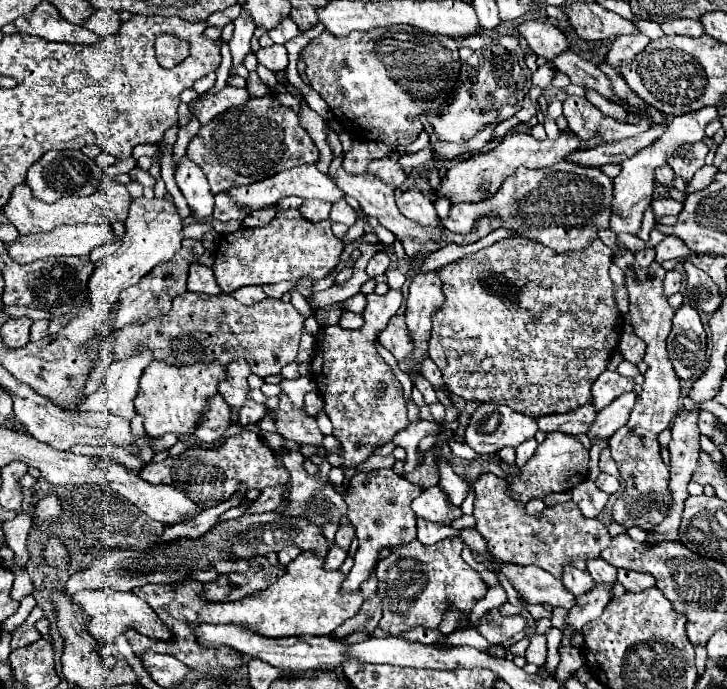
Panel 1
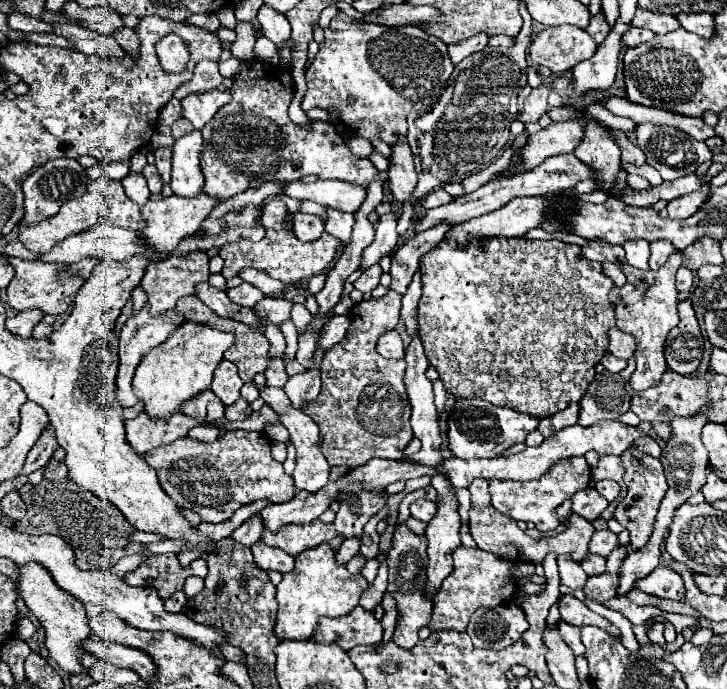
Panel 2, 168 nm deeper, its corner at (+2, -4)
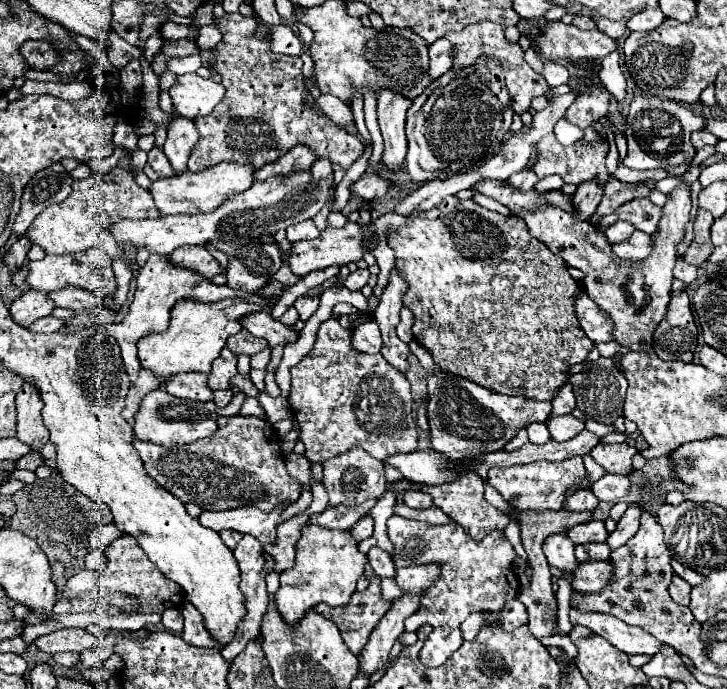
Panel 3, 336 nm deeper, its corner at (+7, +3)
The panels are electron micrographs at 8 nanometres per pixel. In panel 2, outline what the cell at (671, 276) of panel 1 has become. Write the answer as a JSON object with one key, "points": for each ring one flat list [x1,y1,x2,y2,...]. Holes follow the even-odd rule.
{"points":[[681,266,681,268,677,270,677,290,679,290,679,292,683,292,683,290,691,290,691,286,693,286,693,278,695,278,695,274,693,274,689,268]]}

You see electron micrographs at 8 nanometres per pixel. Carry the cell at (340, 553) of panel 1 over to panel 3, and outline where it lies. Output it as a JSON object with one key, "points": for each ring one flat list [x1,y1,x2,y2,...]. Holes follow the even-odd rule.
{"points":[[362,517,352,529,350,529,350,535,354,541,362,541,362,539,368,539,372,535,372,529,374,529,374,523,370,517]]}

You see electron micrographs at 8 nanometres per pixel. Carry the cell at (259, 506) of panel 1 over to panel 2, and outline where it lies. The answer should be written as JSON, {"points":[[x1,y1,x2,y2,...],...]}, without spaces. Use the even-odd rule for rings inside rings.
{"points":[[255,514,251,516,247,522,243,522,233,534,231,538,243,546,251,546,255,544,259,538,261,538,261,532,263,532,263,524,261,524,261,518]]}

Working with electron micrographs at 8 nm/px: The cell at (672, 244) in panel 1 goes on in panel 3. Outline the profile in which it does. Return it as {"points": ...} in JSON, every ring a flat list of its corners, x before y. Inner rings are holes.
{"points":[[634,231,628,241,612,245,612,247,614,247,616,255,624,261,642,261,652,253,654,241,652,241,652,235,648,235,644,231]]}

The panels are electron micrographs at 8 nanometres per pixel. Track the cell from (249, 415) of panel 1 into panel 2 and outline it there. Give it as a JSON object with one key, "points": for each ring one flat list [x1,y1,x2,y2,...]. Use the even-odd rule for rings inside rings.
{"points":[[239,398,233,406,225,406,225,418,229,418,229,420,243,420,249,416,249,412,251,412,251,408,243,398]]}

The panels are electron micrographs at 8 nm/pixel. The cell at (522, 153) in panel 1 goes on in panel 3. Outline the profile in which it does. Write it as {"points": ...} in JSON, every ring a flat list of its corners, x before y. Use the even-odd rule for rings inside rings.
{"points":[[602,85,590,87,584,95,580,95,580,99,576,99,576,103,568,107,564,119,578,125,580,129,592,127,602,117,606,117,608,103,610,103,610,93]]}

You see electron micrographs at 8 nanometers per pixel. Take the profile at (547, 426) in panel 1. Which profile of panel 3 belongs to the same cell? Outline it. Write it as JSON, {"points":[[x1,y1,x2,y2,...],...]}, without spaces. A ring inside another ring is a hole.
{"points":[[566,383,558,391,556,399,552,401,552,413,550,413,550,417,558,417,558,415,564,415,564,413,572,413,574,409,576,409,576,399,574,399,574,393,572,393,572,385]]}

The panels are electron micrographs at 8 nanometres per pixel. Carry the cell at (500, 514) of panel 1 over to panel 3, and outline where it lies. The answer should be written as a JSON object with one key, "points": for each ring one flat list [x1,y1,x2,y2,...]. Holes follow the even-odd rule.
{"points":[[474,471,468,473,468,475,462,475,460,479,456,479,452,483,424,487,422,491,424,493,430,493,432,499,434,499,434,505,440,507,446,515,450,515,476,541,482,541,484,535,488,535,490,531,504,531,506,525,508,525,508,515,504,515,502,511,498,511,496,507,492,507,484,499,484,479,478,473,474,473]]}

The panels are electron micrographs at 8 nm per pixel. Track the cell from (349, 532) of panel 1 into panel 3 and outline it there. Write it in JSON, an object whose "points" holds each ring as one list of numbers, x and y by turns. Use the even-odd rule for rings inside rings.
{"points":[[354,447,352,451,346,451,344,455,332,457,324,463,324,487,328,491,332,507,362,505,366,499,380,497,386,491,384,465,380,459,374,459,366,451,360,451,360,447]]}

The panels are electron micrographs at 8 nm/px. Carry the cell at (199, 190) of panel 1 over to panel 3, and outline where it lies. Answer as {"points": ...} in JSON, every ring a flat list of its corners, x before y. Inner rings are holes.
{"points":[[178,117,174,119,174,123,168,129,168,139,164,143,164,155,168,157,170,165,174,167,174,171,180,175,184,173,188,167,188,157,198,141,198,129,194,127,194,123,190,119]]}

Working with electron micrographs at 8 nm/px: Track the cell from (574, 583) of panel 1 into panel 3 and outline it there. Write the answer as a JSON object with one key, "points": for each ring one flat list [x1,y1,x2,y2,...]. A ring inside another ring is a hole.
{"points":[[566,533,550,535,544,541,544,555,552,567,558,567,566,573,574,573,580,565,574,557,574,543,568,539]]}

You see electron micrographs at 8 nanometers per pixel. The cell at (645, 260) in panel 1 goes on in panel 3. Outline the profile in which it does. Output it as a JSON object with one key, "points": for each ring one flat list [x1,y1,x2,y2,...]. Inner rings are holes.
{"points":[[616,223,614,227,608,227,604,233,610,243,622,243,630,239,630,235,634,233,634,227,630,223]]}

